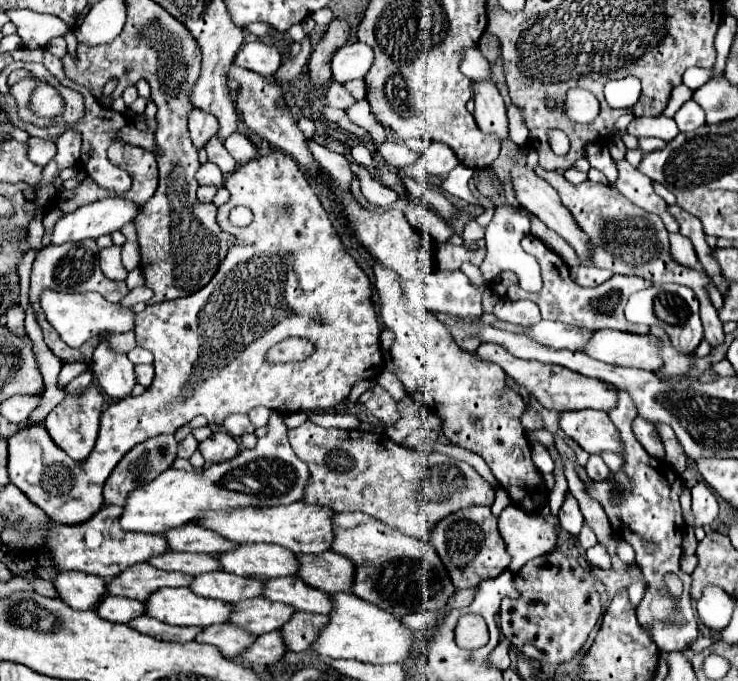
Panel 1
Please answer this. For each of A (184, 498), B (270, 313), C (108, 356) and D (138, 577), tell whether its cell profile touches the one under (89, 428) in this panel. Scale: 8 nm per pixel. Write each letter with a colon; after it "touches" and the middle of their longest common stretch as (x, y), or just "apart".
A: apart
B: touches (64, 449)
C: touches (99, 387)
D: apart

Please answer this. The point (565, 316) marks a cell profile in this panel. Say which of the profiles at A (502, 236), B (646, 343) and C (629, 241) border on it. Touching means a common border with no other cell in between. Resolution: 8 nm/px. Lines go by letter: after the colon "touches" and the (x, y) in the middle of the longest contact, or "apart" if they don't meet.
A: touches (517, 275)
B: touches (621, 330)
C: touches (634, 275)

